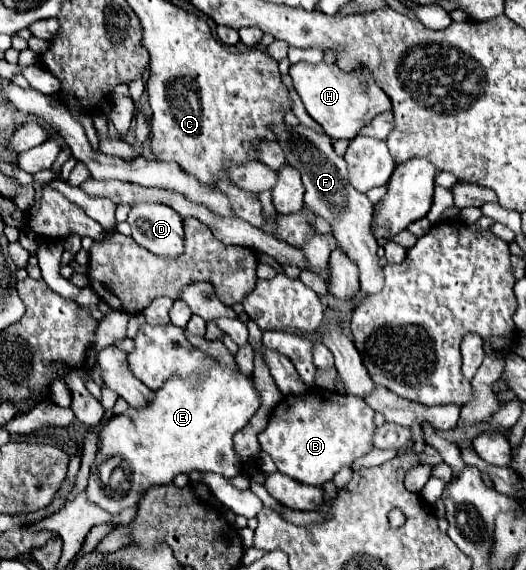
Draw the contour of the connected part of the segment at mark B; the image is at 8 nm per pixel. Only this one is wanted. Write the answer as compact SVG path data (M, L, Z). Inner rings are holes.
M315 387L305 397L283 397L273 409L267 429L259 433L259 443L283 475L305 485L321 487L341 467L349 467L357 457L373 449L373 415L373 409L361 397L329 393Z

